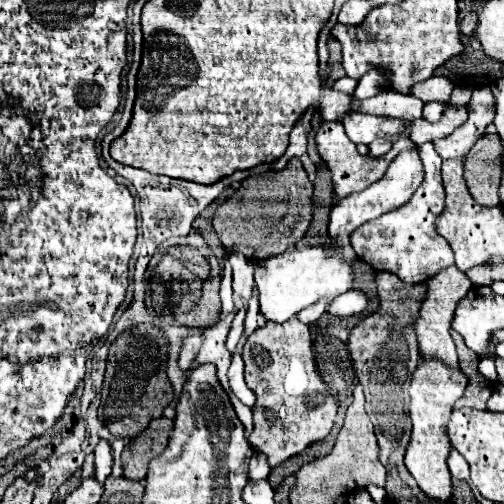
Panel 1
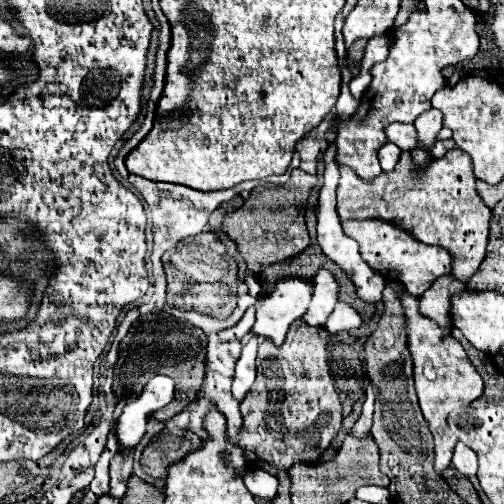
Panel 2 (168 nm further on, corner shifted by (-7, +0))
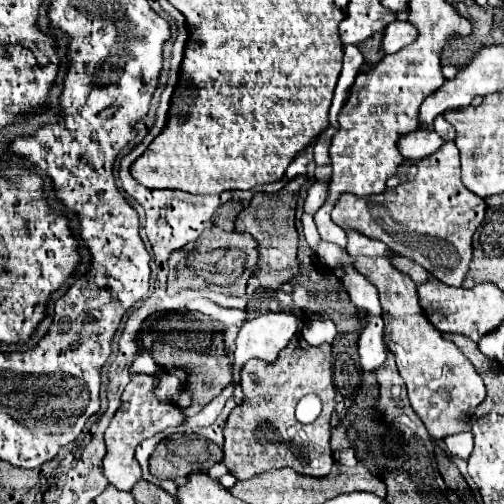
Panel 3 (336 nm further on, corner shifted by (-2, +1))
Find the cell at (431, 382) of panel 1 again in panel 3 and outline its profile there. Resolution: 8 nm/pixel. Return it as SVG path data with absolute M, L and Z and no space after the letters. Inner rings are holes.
M356 257L354 267L362 275L366 275L380 293L380 303L384 311L384 341L396 357L400 377L408 387L410 405L426 425L430 437L434 441L440 441L448 435L470 431L470 413L486 397L486 387L480 375L474 371L472 363L426 319L426 313L422 313L422 305L418 303L416 285L408 275L394 269L394 265L382 257Z

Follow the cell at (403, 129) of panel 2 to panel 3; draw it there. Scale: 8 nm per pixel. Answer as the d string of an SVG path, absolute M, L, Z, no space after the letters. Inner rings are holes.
M420 127L416 131L410 131L410 135L402 135L402 139L398 139L398 151L406 159L422 159L434 153L442 143L442 137L436 135L430 127Z

